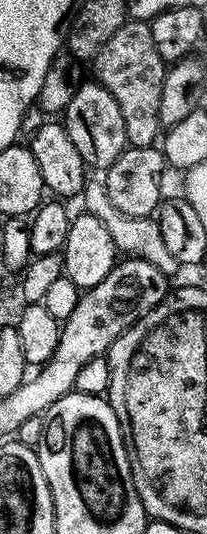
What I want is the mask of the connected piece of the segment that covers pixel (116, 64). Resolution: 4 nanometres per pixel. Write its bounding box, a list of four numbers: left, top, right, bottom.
[92,19,167,148]

